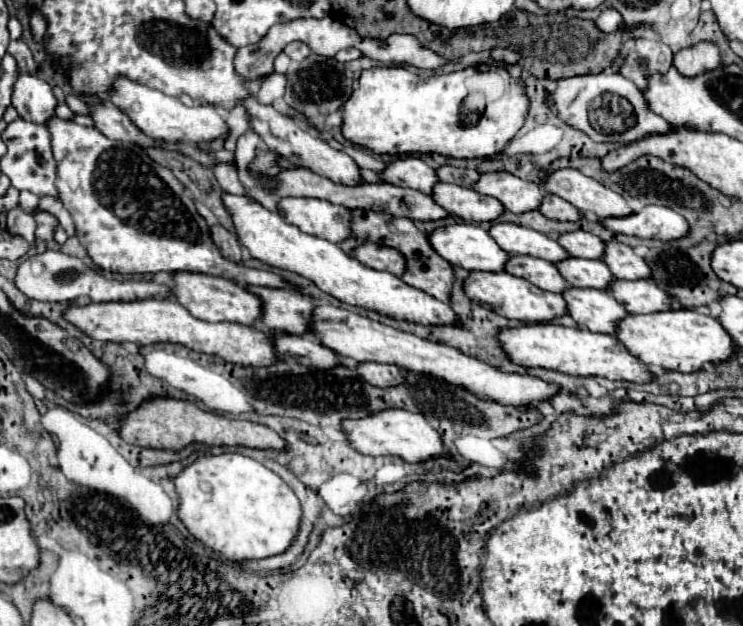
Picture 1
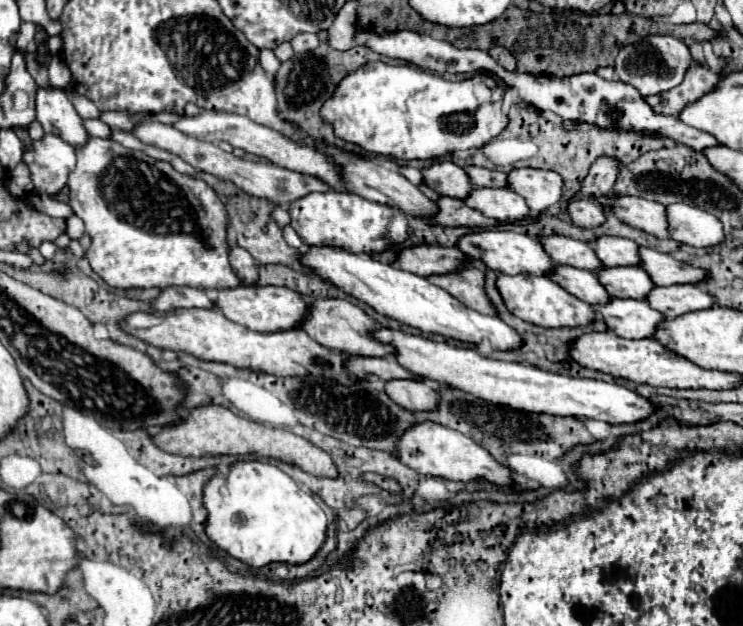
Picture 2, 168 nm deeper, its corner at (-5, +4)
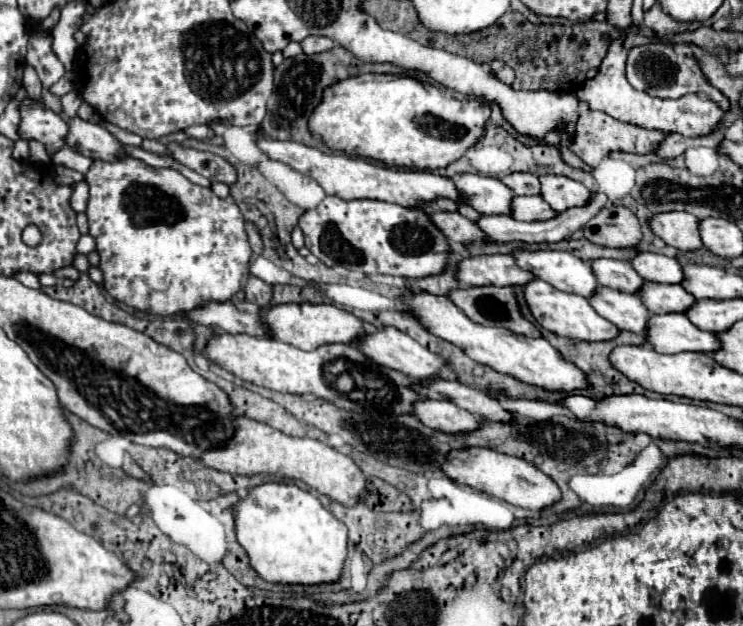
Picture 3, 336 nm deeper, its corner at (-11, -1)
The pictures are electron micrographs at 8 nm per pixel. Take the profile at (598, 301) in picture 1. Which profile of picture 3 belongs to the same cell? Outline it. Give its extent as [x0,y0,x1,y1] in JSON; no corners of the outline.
[647,315,721,353]

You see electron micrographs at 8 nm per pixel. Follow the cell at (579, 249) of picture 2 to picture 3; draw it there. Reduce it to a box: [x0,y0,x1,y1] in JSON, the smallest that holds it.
[591,259,645,295]

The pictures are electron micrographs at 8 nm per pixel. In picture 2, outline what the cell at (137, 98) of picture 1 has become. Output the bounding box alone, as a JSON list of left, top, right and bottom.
[173,110,341,188]

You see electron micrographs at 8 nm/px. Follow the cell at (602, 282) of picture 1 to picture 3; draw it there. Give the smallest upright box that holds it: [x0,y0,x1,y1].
[639,281,697,313]

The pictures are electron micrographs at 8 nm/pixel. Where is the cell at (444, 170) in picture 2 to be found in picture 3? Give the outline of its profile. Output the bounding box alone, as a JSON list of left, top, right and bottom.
[455,173,515,215]

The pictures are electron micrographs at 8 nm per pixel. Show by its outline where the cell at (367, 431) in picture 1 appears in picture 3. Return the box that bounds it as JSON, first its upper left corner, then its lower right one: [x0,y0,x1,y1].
[443,447,561,511]

